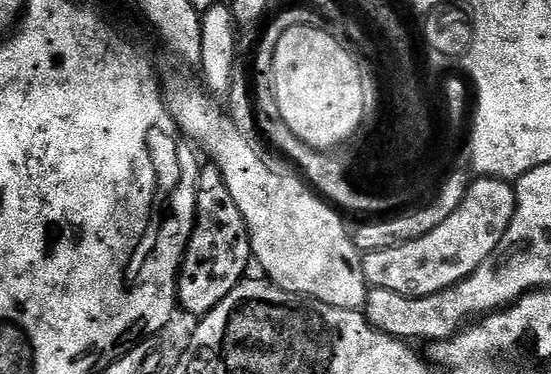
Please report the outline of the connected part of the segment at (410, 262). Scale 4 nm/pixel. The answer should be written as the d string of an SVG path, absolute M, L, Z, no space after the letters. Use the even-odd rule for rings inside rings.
M498 177L471 180L460 207L456 207L440 227L428 231L428 235L420 239L412 239L412 243L362 254L367 286L413 298L451 289L476 272L480 263L496 251L500 239L504 239L504 231L508 231L512 223L517 198L515 186L509 181L501 181Z

